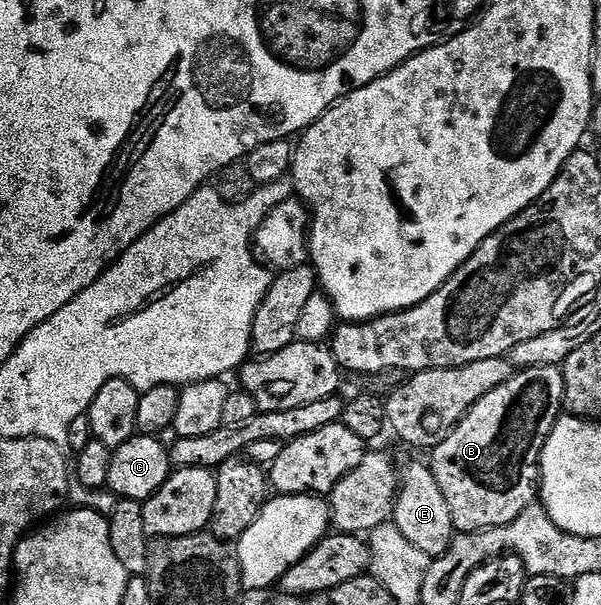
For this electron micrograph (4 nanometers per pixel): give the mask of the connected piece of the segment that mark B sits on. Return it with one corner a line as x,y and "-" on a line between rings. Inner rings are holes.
536,366
535,368
527,368
526,370
518,369
514,373
513,378
503,384
499,384
499,388
495,388
495,392
487,392
487,396
483,396
483,400
479,400
479,404
472,406
463,416
461,422
457,423
452,430
446,433
441,443
433,447
431,451
431,457
433,457
431,469
435,480
439,482
439,489
443,492
443,497
447,499
447,508
451,508
451,520
453,521
454,531
470,534
476,530
486,530
487,528
502,526
503,524
511,524
511,520
515,520
515,516
519,516
519,512
523,512
528,506
534,505
538,501
543,444
547,440
547,436
551,432
551,428
556,424
558,418
562,417
564,401
565,375
562,367

